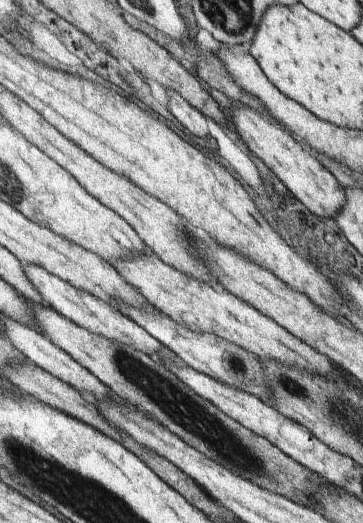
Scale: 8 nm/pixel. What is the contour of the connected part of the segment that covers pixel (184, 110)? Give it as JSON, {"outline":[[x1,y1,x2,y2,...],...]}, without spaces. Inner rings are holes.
{"outline":[[166,89,170,113,194,135,209,135,207,117,177,91]]}

